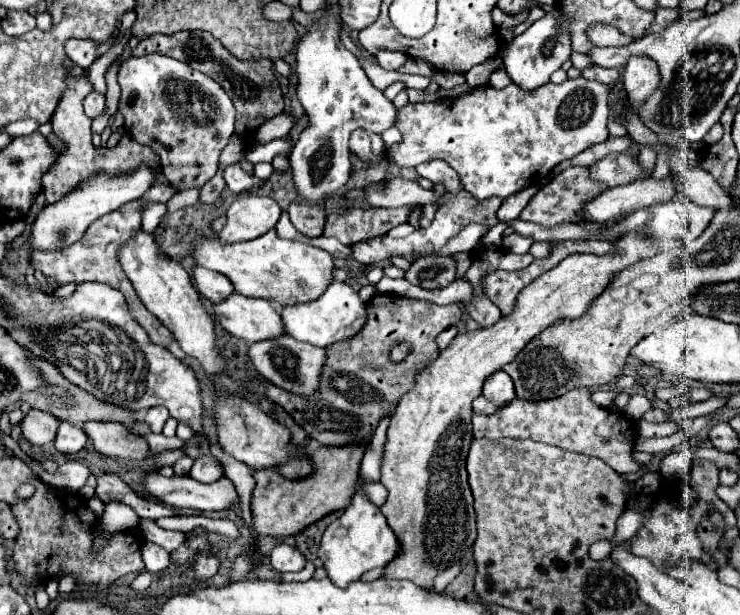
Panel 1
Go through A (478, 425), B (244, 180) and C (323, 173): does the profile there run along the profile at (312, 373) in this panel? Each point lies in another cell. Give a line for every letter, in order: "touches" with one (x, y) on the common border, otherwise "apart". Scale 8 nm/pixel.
A: apart
B: apart
C: apart

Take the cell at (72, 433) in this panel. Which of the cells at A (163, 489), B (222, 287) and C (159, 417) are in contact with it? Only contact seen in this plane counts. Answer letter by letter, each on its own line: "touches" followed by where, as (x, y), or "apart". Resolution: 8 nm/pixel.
A: apart
B: apart
C: apart

